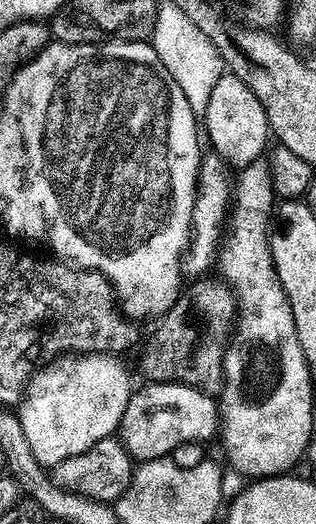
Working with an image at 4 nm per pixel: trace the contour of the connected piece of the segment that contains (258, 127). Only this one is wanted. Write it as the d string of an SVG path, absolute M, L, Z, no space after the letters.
M231 71L225 72L215 83L210 94L209 106L206 107L202 116L202 125L203 128L204 125L208 128L208 137L212 140L211 148L223 161L227 161L229 166L243 167L259 161L265 156L266 150L269 148L270 130L266 111L262 107L262 103L258 103L258 95L254 95L254 91L250 91L250 87L246 87L246 83L242 83L242 79L238 79Z

